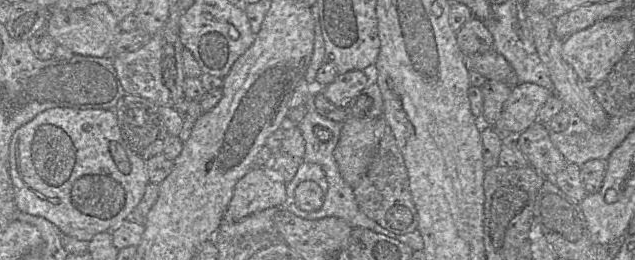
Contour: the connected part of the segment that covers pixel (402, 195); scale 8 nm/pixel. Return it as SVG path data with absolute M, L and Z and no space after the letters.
M382 115L375 118L375 136L379 143L374 158L360 183L353 189L356 201L360 210L382 227L396 234L413 232L418 227L418 214L410 191L407 168L395 136Z

